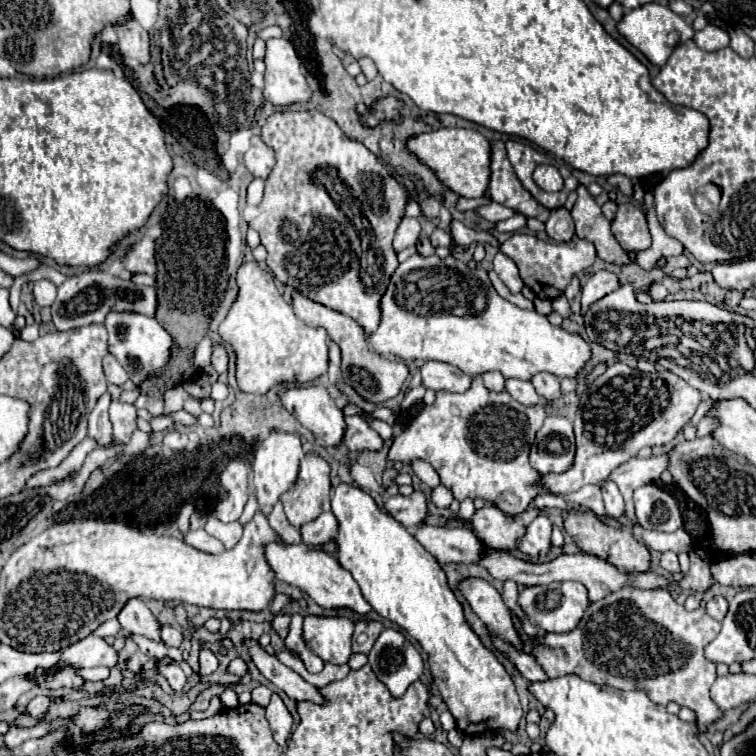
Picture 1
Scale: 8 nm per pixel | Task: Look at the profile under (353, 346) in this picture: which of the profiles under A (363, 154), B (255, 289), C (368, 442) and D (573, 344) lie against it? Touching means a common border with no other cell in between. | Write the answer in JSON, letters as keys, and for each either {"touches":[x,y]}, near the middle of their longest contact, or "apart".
{"A":{"touches":[331,308]},"B":{"touches":[308,323]},"C":"apart","D":{"touches":[378,353]}}

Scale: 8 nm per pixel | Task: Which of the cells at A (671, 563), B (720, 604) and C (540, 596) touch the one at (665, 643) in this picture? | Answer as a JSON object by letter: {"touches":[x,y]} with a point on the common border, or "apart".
{"A":"apart","B":{"touches":[710,615]},"C":{"touches":[570,629]}}

